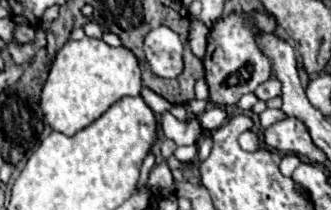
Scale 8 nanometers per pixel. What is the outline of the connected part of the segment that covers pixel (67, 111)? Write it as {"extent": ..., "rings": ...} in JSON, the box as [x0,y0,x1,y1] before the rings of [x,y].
{"extent":[40,36,142,136],"rings":[[[84,36],[82,40],[68,40],[56,54],[50,76],[42,88],[40,106],[52,130],[66,136],[92,124],[122,96],[138,96],[142,90],[138,58],[126,46],[108,46],[100,38]]]}

